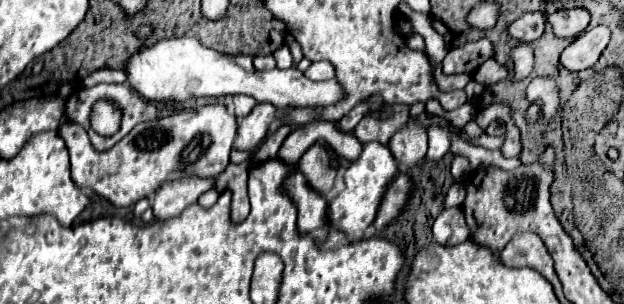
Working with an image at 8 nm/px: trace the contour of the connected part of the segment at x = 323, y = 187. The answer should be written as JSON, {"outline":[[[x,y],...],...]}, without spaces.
{"outline":[[[314,144],[304,152],[304,156],[298,162],[298,168],[306,174],[308,182],[322,194],[328,194],[334,186],[334,168],[330,166],[330,158],[324,146]]]}

